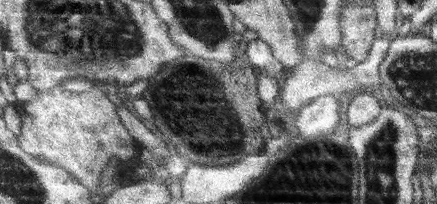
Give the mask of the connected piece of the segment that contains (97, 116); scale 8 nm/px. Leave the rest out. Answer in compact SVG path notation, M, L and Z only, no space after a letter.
M96 86L83 93L70 93L62 87L42 91L36 88L36 99L22 103L24 107L24 133L16 138L25 153L67 169L82 185L89 188L102 182L102 173L108 170L112 157L117 158L117 165L122 163L138 163L138 155L142 145L126 129L119 117L114 99L110 99Z

